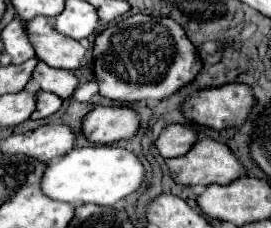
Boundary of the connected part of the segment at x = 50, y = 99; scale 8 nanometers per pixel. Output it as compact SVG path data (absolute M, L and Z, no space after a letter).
M35 92L35 98L37 98L37 106L35 106L35 112L31 114L31 120L39 120L39 118L47 118L51 114L55 114L59 108L61 108L61 98L51 94L51 92Z

